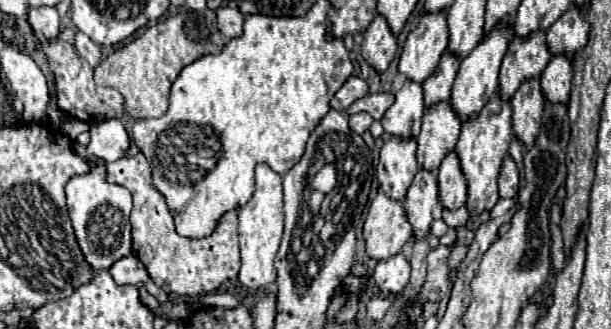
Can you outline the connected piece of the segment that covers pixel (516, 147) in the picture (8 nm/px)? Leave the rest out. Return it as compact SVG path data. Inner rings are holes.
M513 136L513 142L511 142L511 148L509 148L509 154L511 158L517 162L519 170L521 170L521 182L523 182L523 144L519 142L517 136Z

